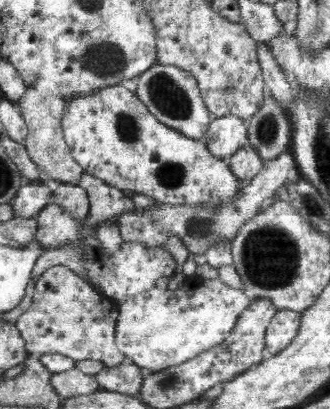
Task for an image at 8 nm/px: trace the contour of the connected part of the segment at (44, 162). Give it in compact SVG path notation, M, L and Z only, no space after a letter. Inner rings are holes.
M27 88L23 97L16 102L21 106L22 116L27 124L28 135L24 141L30 158L36 163L45 180L55 183L75 184L79 175L84 173L83 168L71 155L65 141L61 119L65 113L66 100L57 96L47 96L46 92Z

